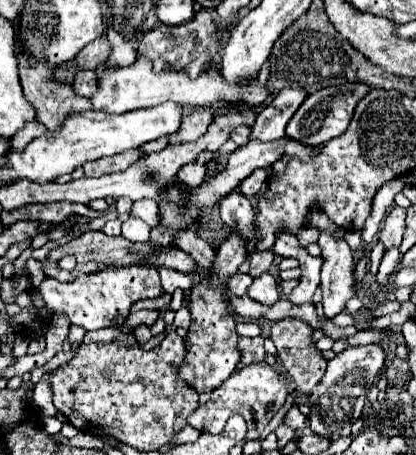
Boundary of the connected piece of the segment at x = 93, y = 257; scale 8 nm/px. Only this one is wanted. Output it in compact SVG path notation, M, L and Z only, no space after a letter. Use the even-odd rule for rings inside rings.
M87 231L87 233L81 233L79 237L75 237L73 241L69 241L67 245L61 245L57 249L53 249L49 253L49 257L43 261L45 265L45 275L47 277L57 277L59 281L73 281L73 277L79 277L83 273L97 273L99 269L107 267L107 265L115 265L115 267L121 267L121 265L133 265L133 263L149 263L149 265L161 265L161 267L169 267L169 269L175 269L179 273L187 273L187 275L193 275L197 271L197 265L193 261L193 257L177 247L157 247L155 243L151 241L143 241L143 243L135 243L135 241L129 241L125 239L123 235L119 237L109 237L105 235L103 231ZM65 255L75 255L77 257L77 267L73 271L65 271L65 269L59 269L57 261Z

